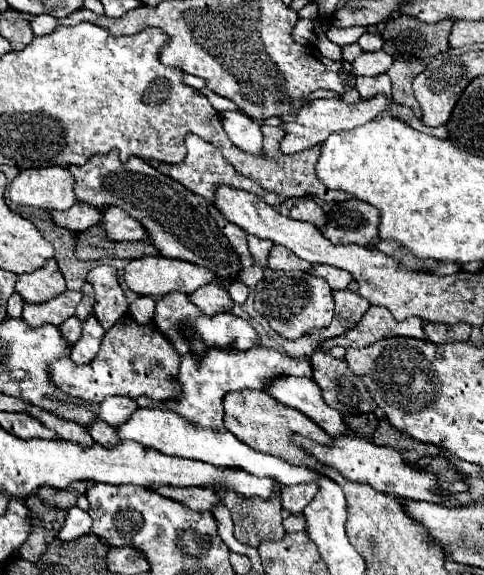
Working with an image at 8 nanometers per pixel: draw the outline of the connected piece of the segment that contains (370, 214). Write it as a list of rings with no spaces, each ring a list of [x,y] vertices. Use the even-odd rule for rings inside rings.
[[[360,200],[336,202],[322,234],[334,244],[370,246],[378,238],[378,210]]]

